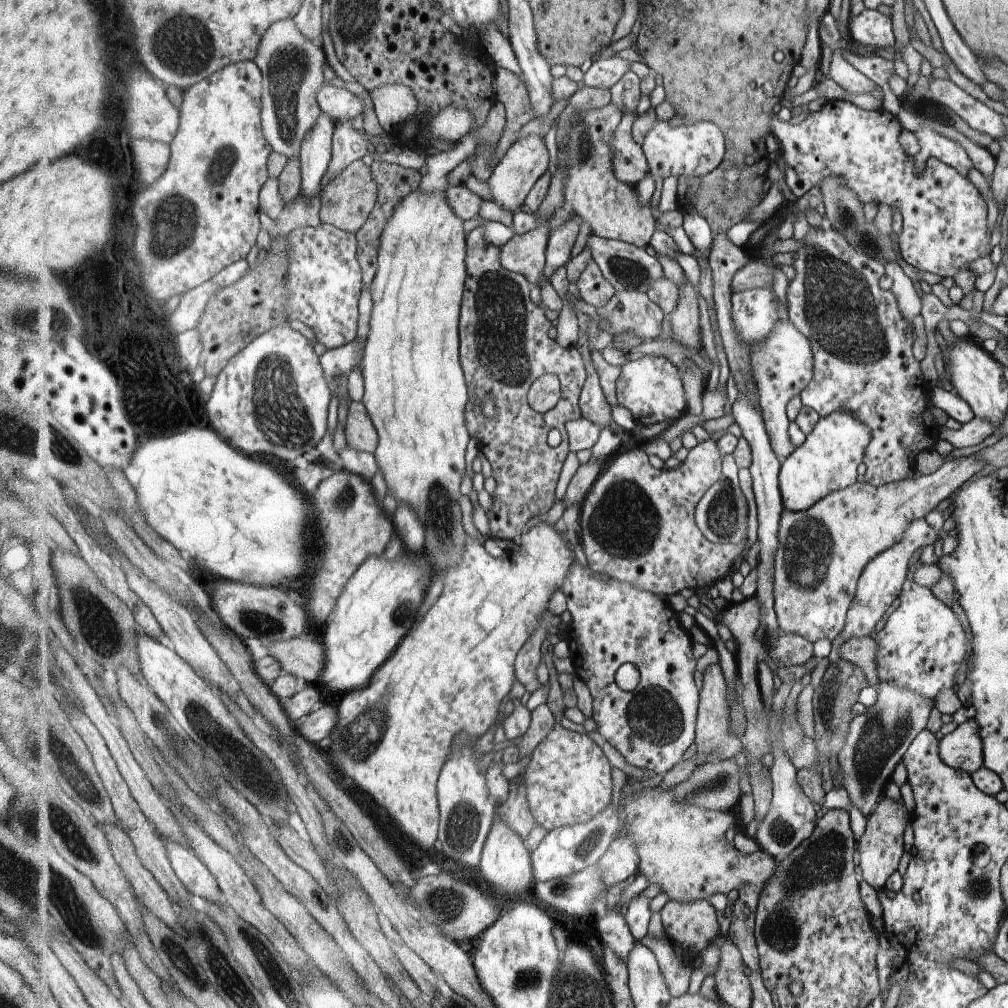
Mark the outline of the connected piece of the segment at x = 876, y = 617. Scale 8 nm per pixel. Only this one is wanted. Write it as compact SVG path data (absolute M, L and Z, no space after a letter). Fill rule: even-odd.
M924 518L916 519L908 525L907 532L904 533L899 543L884 551L869 564L859 580L858 592L856 593L854 604L848 613L846 627L841 634L841 639L844 642L869 637L871 632L880 630L880 626L885 619L883 617L885 610L887 610L892 600L895 600L895 596L899 594L902 588L901 584L905 583L905 566L907 566L909 556L915 550L922 549L925 544L933 545L936 542L935 538L937 536L935 536L933 528L929 528L925 524Z

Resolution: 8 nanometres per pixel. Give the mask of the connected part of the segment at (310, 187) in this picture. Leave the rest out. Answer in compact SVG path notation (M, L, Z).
M325 113L316 121L316 126L307 134L300 153L300 170L302 173L301 193L307 198L316 198L322 190L322 181L325 179L332 160L333 138L337 121Z

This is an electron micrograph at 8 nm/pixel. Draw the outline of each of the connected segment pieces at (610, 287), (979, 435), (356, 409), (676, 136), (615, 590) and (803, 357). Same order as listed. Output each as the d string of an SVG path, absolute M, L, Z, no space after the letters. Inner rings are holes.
M595 259L588 263L588 268L583 272L576 286L581 299L596 309L606 306L607 302L610 302L618 292L615 286L602 274Z
M973 418L970 422L961 425L956 431L941 427L940 439L947 441L953 449L977 446L985 438L993 434L994 429L986 421Z
M363 402L349 404L345 425L347 446L374 454L379 445L378 431Z
M655 120L655 124L646 133L642 148L647 156L651 173L655 178L672 175L701 177L714 172L725 159L726 134L713 121L683 123L682 126L671 126L671 122Z
M574 561L561 590L572 617L567 642L575 674L587 685L592 696L592 719L598 726L597 732L630 765L665 775L683 761L685 752L696 742L701 692L695 684L694 644L681 626L679 614L661 597L612 577L609 582L599 580L591 576L590 570L589 566L585 568ZM626 663L635 664L641 674L640 684L633 692L623 691L616 682L619 668Z
M781 320L772 336L751 350L751 362L759 378L761 404L765 410L766 430L770 434L772 448L778 458L785 461L796 450L789 436L789 418L785 408L789 400L795 394L801 395L814 379L814 350L810 339L798 330L791 320Z

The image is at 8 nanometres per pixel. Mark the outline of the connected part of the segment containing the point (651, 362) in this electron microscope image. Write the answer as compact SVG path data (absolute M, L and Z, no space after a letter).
M642 355L637 360L626 362L622 367L619 381L617 382L617 395L621 406L628 409L635 424L651 426L657 422L672 420L669 425L688 411L688 400L681 371L674 362L663 356Z

